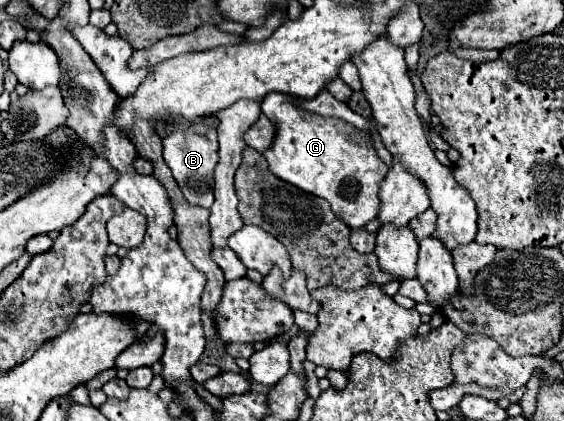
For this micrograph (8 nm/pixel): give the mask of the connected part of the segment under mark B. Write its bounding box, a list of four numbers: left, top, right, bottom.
[163,123,219,209]

